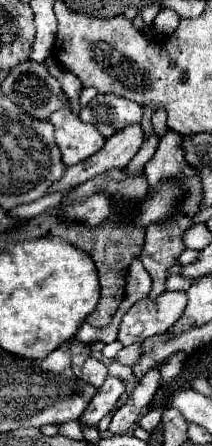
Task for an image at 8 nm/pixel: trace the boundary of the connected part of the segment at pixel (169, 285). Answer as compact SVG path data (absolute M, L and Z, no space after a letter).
M180 274L170 275L168 279L166 279L166 289L168 291L188 291L188 287L192 285L194 281L192 279L184 279L184 276Z

